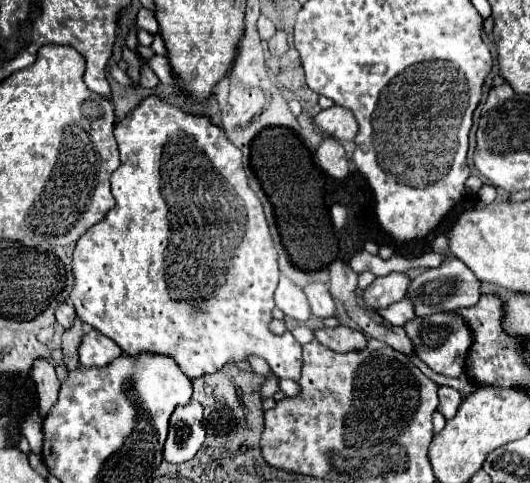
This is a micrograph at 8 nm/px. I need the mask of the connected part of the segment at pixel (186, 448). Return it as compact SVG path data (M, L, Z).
M189 401L173 411L163 457L169 463L183 463L195 457L205 439L203 407L199 401Z

